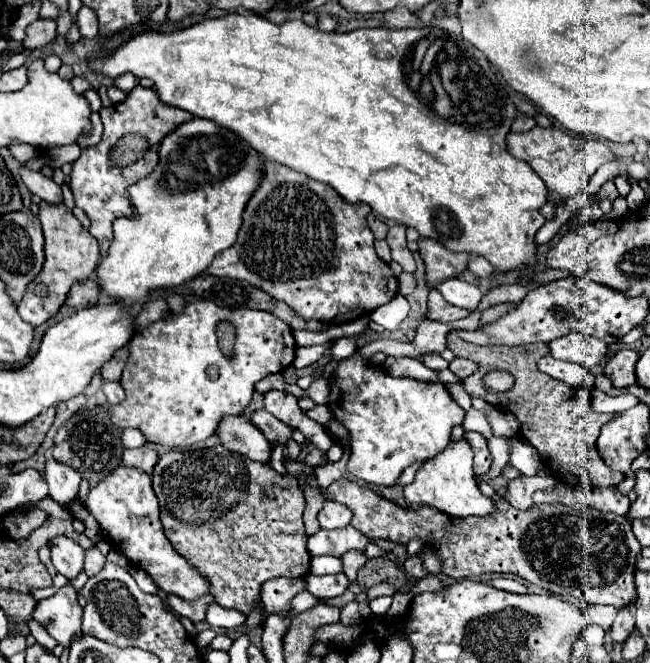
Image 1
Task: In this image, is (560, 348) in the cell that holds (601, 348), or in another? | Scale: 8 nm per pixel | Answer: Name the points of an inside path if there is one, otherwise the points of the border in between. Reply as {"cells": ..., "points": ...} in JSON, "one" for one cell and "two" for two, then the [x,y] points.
{"cells":"one","points":[[559,350]]}

